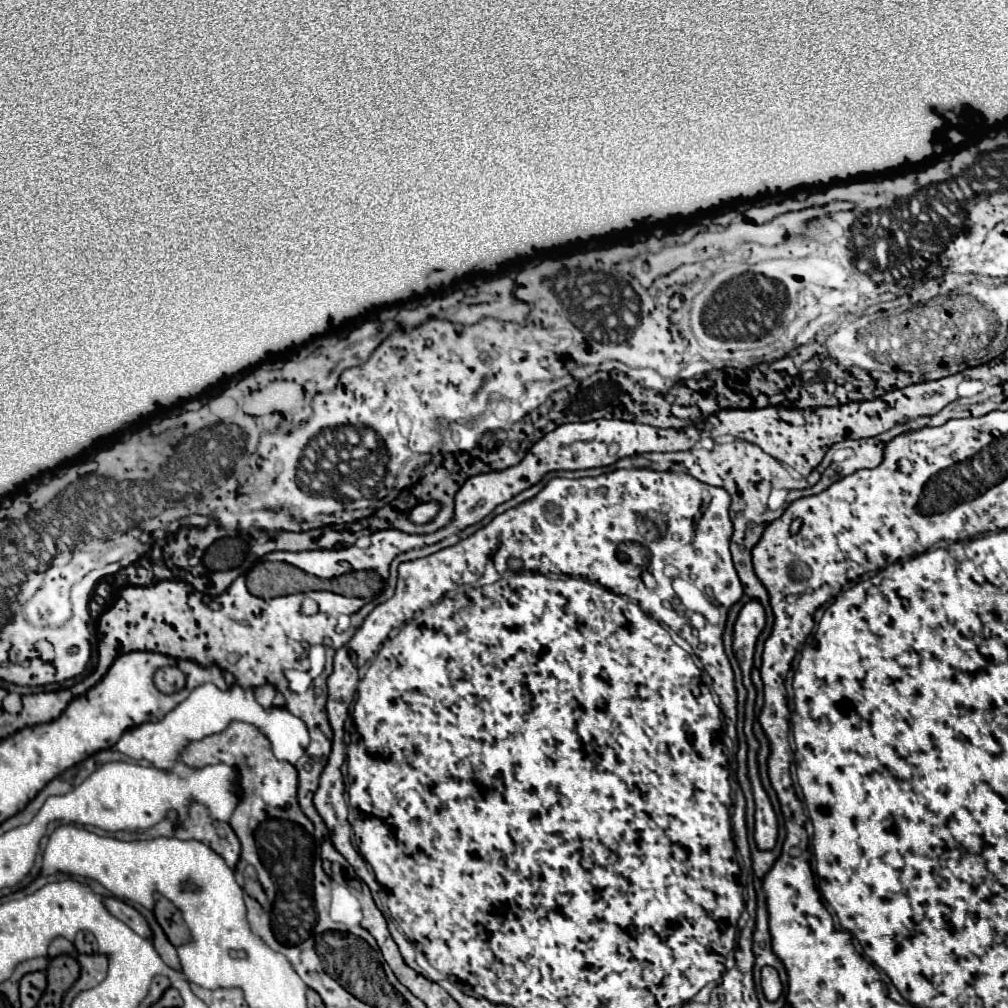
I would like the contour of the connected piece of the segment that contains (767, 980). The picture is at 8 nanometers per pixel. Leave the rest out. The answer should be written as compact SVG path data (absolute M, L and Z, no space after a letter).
M761 977L761 989L763 989L763 993L765 993L765 997L767 997L769 1001L779 999L779 995L781 995L781 991L783 991L779 977Z

